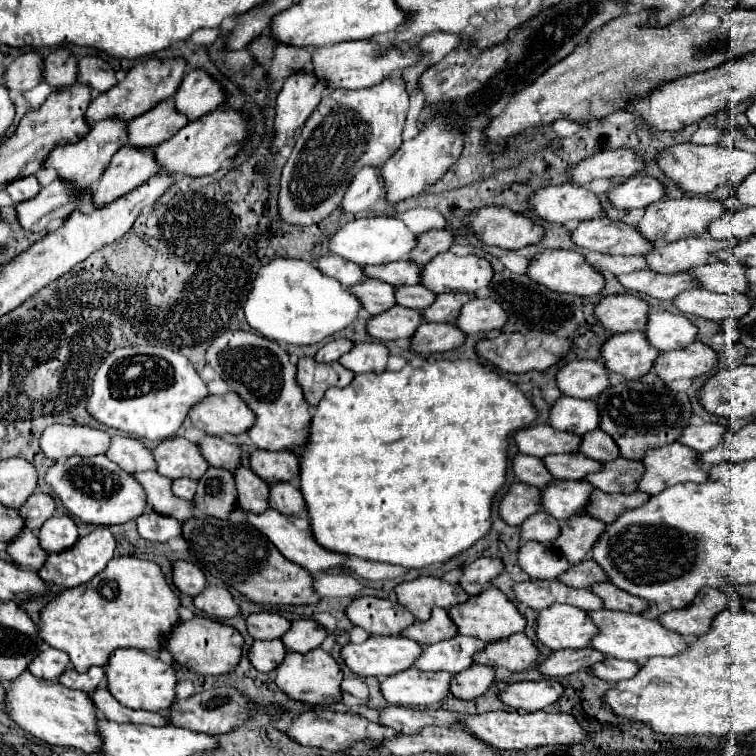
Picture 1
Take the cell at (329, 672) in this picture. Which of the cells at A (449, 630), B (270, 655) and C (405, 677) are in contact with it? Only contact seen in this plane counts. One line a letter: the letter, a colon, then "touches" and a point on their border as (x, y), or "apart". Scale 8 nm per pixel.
A: apart
B: touches (280, 663)
C: apart

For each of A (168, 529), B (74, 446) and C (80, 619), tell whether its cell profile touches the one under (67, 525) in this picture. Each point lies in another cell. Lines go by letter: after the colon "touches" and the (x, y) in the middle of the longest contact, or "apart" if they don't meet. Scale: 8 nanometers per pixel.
A: apart
B: apart
C: apart

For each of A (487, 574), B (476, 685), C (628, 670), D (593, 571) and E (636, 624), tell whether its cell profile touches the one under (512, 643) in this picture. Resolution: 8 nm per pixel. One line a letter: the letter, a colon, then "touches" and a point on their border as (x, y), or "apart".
A: apart
B: touches (485, 664)
C: apart
D: apart
E: apart

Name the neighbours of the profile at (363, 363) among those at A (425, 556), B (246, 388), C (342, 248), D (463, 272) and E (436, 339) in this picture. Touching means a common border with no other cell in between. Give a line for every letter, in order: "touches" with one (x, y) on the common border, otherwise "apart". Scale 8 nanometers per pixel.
A: touches (371, 371)
B: apart
C: apart
D: apart
E: apart

